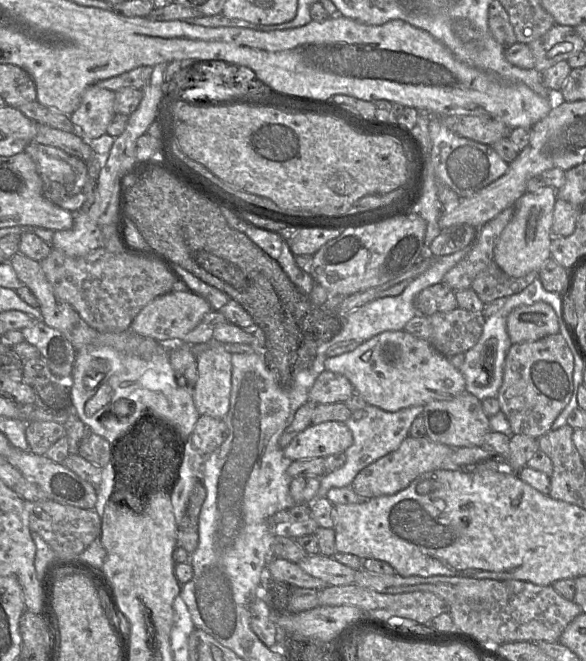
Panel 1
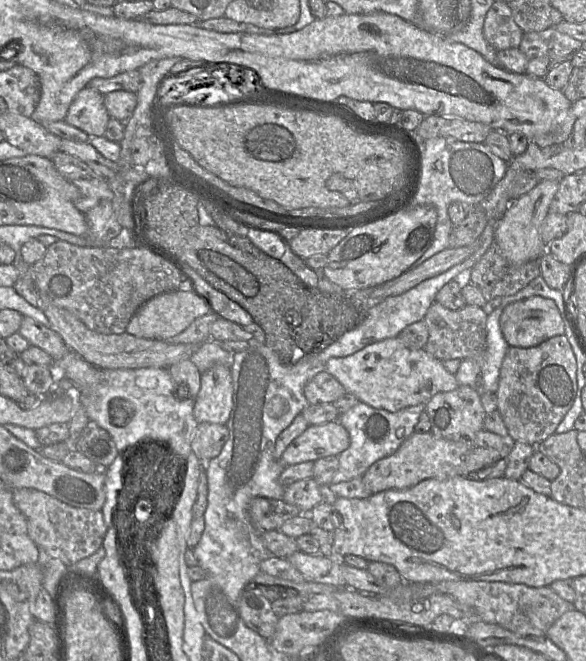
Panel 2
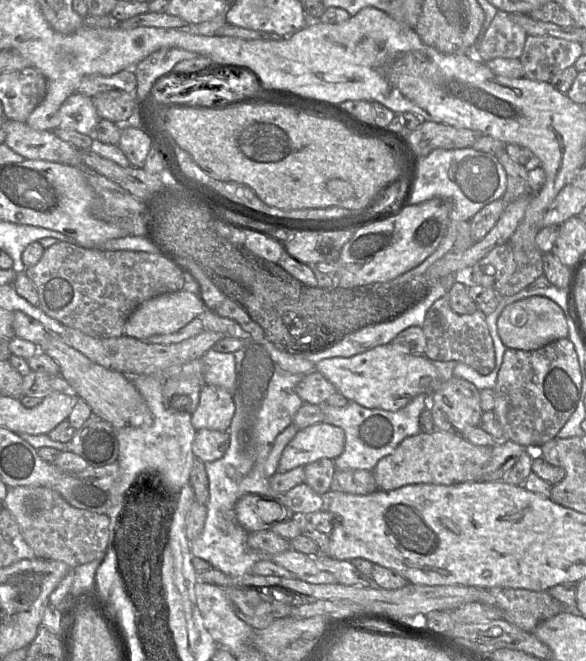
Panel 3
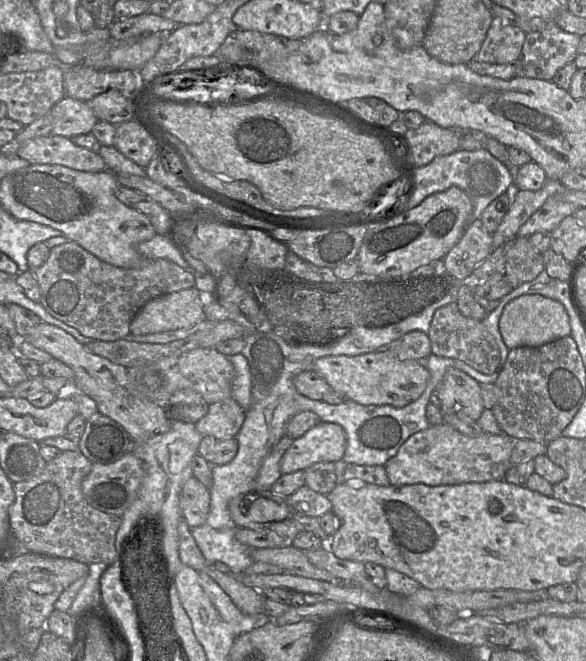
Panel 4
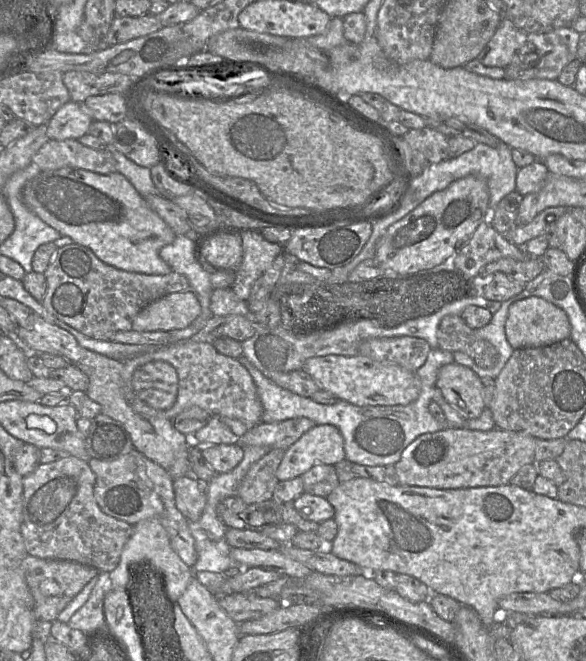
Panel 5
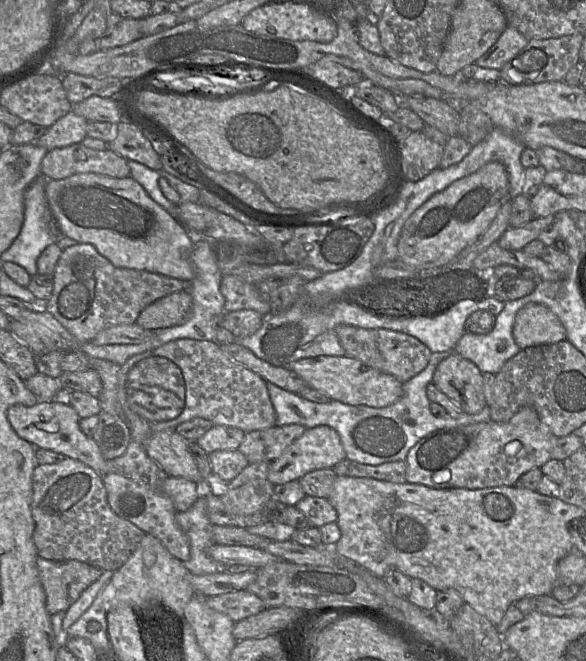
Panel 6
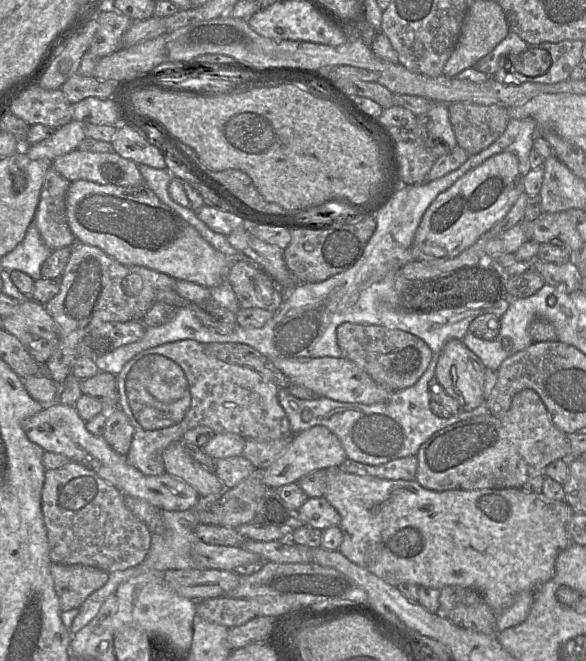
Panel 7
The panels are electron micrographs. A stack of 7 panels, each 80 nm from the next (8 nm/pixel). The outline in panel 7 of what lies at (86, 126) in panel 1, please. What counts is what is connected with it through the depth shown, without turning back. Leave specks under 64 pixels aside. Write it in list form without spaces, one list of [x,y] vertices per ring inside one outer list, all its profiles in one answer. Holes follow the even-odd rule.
[[[77,120],[57,128],[49,138],[29,146],[22,146],[22,150],[32,160],[53,161],[55,158],[65,155],[79,146],[86,138],[83,124]]]

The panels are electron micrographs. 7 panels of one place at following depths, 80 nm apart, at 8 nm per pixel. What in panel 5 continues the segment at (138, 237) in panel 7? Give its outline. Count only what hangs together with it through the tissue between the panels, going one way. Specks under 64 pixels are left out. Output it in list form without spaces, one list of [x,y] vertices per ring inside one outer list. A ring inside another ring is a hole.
[[[78,168],[42,170],[26,183],[22,198],[27,208],[63,236],[89,248],[101,261],[117,269],[146,275],[167,275],[172,268],[160,257],[160,250],[171,244],[176,234],[152,210],[126,177],[118,172],[98,174]]]

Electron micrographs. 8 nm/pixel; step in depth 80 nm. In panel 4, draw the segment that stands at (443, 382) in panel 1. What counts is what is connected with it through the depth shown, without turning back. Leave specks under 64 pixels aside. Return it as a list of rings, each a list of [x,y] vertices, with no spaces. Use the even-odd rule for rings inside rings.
[[[378,350],[358,356],[321,357],[313,362],[313,366],[313,370],[322,376],[334,391],[343,394],[347,400],[362,405],[391,405],[402,408],[421,396],[430,379],[430,372],[419,361],[401,360],[387,350]]]

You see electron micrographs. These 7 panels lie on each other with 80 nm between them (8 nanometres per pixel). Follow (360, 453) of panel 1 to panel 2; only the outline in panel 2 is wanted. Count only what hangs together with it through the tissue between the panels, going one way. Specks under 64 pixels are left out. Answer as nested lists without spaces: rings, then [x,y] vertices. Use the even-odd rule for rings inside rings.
[[[358,402],[354,407],[340,414],[337,421],[348,431],[350,445],[338,455],[339,466],[331,483],[337,484],[362,477],[376,461],[394,454],[401,444],[414,433],[420,414],[424,410],[424,403],[410,406],[397,412],[389,412]]]

